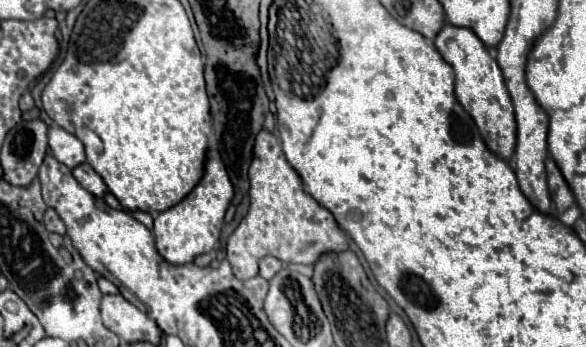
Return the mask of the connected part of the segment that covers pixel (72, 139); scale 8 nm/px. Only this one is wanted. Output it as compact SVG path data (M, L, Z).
M52 126L48 132L50 138L50 150L52 154L66 164L68 168L76 168L80 164L86 162L86 154L84 154L84 144L70 132L66 132L60 126Z

